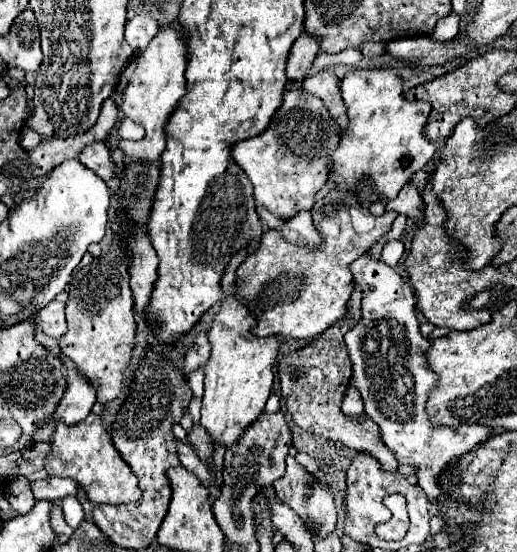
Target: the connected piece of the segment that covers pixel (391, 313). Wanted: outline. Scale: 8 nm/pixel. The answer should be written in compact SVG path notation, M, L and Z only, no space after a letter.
M366 255L353 262L350 269L354 284L363 291L362 322L354 326L344 340L352 360L352 382L362 394L364 412L380 426L382 442L396 454L398 462L418 468L418 484L434 508L442 506L442 502L466 504L464 500L454 500L444 492L440 486L442 468L478 448L496 432L478 424L460 424L452 428L430 422L430 416L426 414L426 398L438 384L438 376L426 362L430 342L420 334L416 300L410 282L382 260Z

